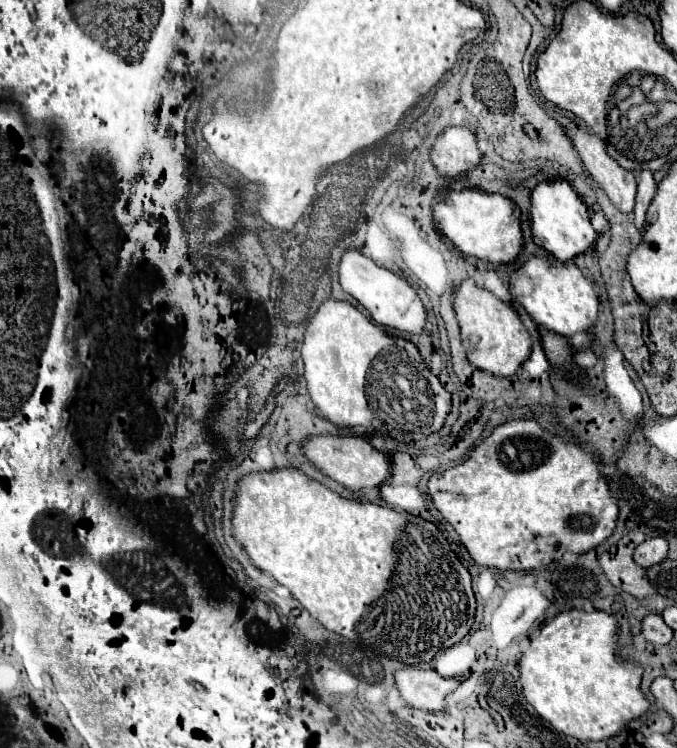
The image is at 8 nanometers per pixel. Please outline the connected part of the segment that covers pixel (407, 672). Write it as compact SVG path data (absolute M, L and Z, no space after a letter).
M402 667L394 671L394 679L402 699L410 707L424 711L442 711L444 697L460 685L458 679L444 679L434 669L418 667Z

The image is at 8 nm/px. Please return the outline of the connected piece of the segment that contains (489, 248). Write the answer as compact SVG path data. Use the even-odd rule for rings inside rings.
M464 187L460 191L448 189L446 197L434 207L434 221L440 225L442 235L464 255L472 255L490 263L512 263L522 249L520 209L514 201L498 193L486 193L476 187Z

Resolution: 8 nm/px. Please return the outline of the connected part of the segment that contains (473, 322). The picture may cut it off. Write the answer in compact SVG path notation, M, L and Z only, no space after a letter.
M464 279L454 291L454 313L460 325L460 339L468 361L492 375L514 375L522 361L528 357L532 339L512 305L500 301L494 293L478 287L474 279Z

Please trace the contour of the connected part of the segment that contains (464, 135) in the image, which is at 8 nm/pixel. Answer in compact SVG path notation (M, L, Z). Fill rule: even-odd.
M448 127L432 147L432 163L446 177L456 177L476 167L480 159L476 135L468 127Z

